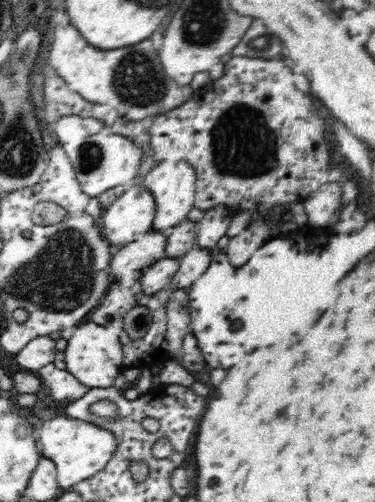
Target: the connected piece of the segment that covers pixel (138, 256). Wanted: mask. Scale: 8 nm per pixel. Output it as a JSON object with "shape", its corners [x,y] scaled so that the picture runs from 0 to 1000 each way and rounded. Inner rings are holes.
{"shape":[[[400,458],[320,496],[304,498],[293,524],[293,554],[309,558],[299,558],[299,566],[347,542],[368,542],[379,534],[384,538],[419,518],[443,514],[440,494],[440,464]]]}

